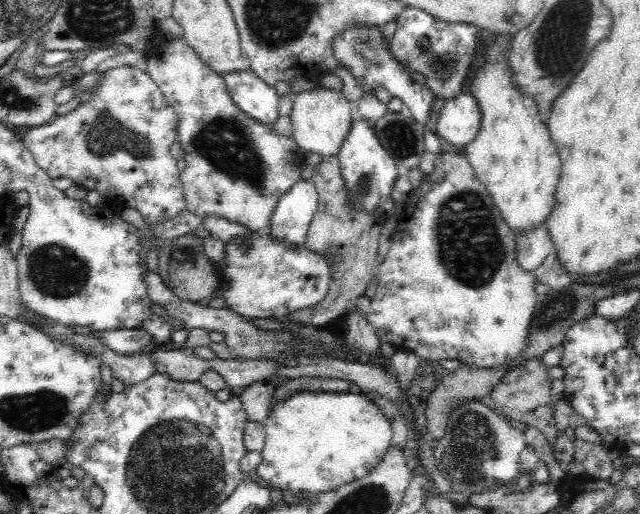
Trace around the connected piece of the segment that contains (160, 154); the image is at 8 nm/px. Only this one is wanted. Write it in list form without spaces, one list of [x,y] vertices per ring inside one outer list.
[[[123,65],[117,68],[109,69],[103,72],[103,77],[97,81],[95,85],[95,94],[87,101],[88,105],[79,105],[76,109],[70,111],[64,117],[55,117],[49,123],[40,125],[40,127],[31,128],[30,132],[22,139],[21,143],[31,152],[34,160],[40,168],[44,169],[48,176],[54,179],[70,178],[74,184],[81,185],[88,192],[90,190],[97,190],[106,199],[116,199],[124,204],[124,207],[131,207],[136,209],[142,216],[146,225],[155,226],[163,224],[165,221],[174,219],[180,215],[186,207],[184,189],[181,181],[181,171],[176,165],[176,159],[171,155],[171,147],[177,142],[177,129],[179,125],[179,118],[176,111],[169,106],[169,102],[161,92],[161,89],[150,78],[149,74],[141,70],[135,70],[132,66]]]

